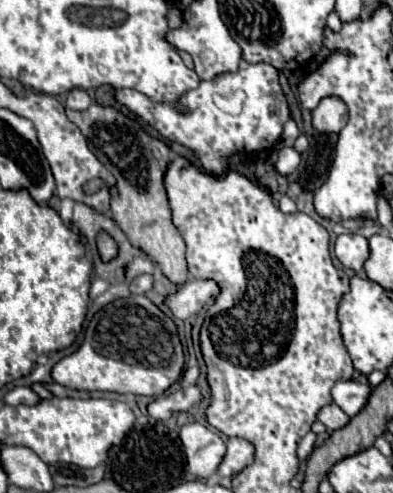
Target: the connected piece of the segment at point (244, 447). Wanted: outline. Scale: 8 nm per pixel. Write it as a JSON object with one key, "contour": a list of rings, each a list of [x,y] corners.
{"contour":[[[229,438],[227,452],[223,456],[223,462],[217,468],[217,474],[219,476],[235,476],[239,470],[243,470],[251,462],[253,462],[253,446],[247,440]]]}

